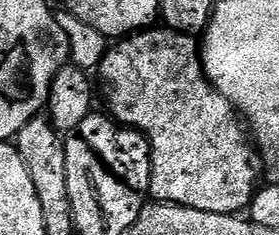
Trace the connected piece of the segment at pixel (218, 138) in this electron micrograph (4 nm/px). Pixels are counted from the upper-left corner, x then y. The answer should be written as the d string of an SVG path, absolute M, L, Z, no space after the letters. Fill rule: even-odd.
M166 27L155 28L136 31L112 44L115 46L102 54L97 76L103 80L110 116L128 129L142 133L151 145L150 196L155 201L171 201L175 205L213 211L217 215L242 214L257 192L256 146L235 106L225 99L225 95L211 88L203 71L203 58L196 38Z

